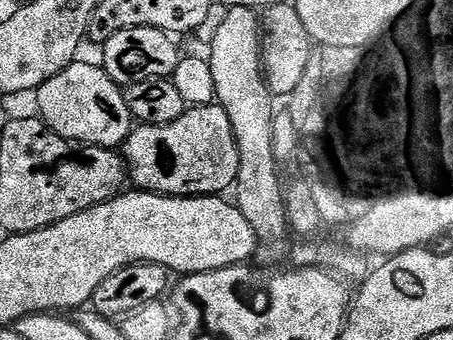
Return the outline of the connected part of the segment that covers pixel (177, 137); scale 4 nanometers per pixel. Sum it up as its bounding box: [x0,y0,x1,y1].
[124,104,240,198]

